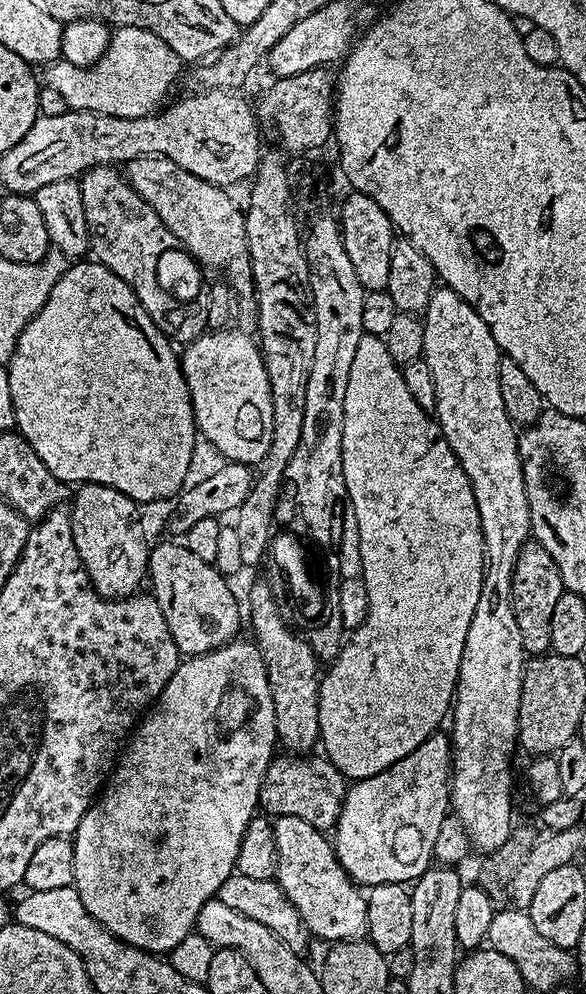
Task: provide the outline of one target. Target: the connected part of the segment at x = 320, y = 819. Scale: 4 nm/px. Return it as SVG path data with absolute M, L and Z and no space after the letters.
M277 755L268 764L260 791L260 808L272 818L278 816L306 818L310 826L323 833L335 829L336 820L344 806L346 778L323 755L283 755Z

